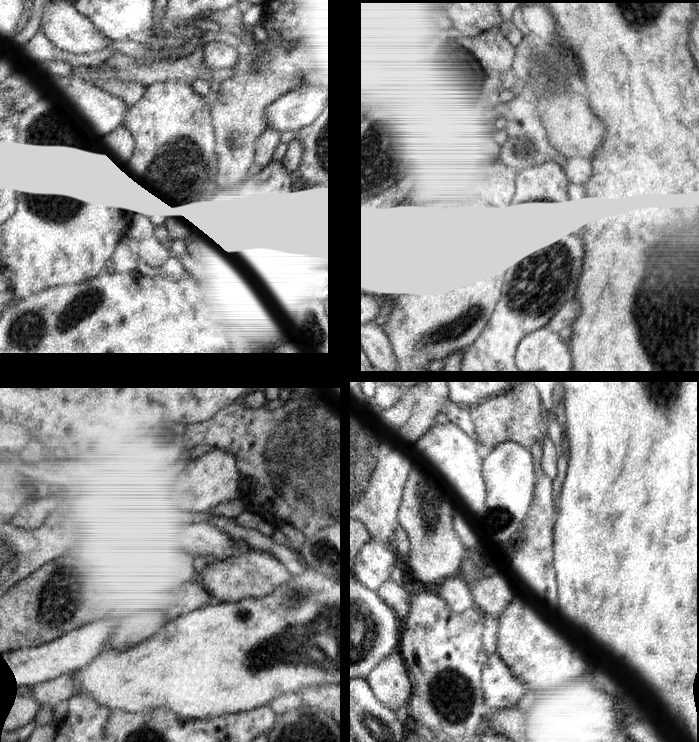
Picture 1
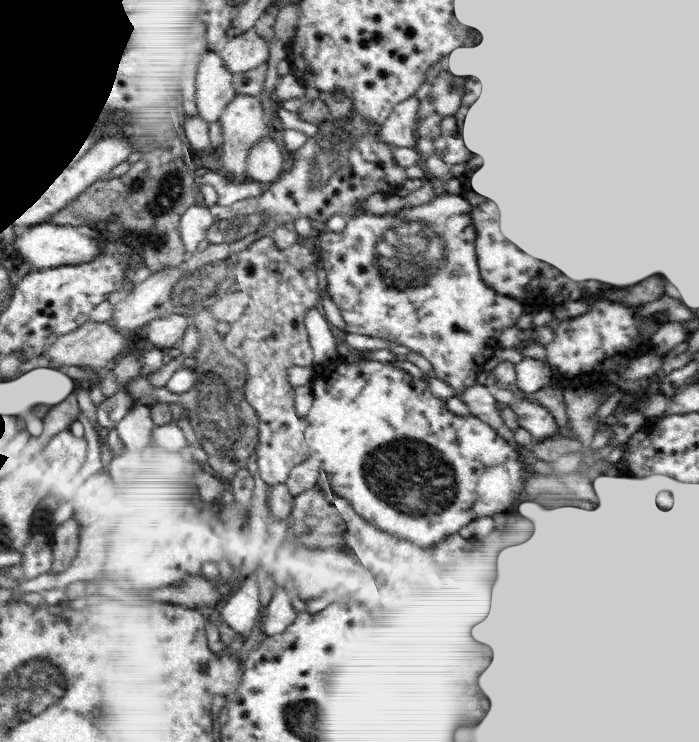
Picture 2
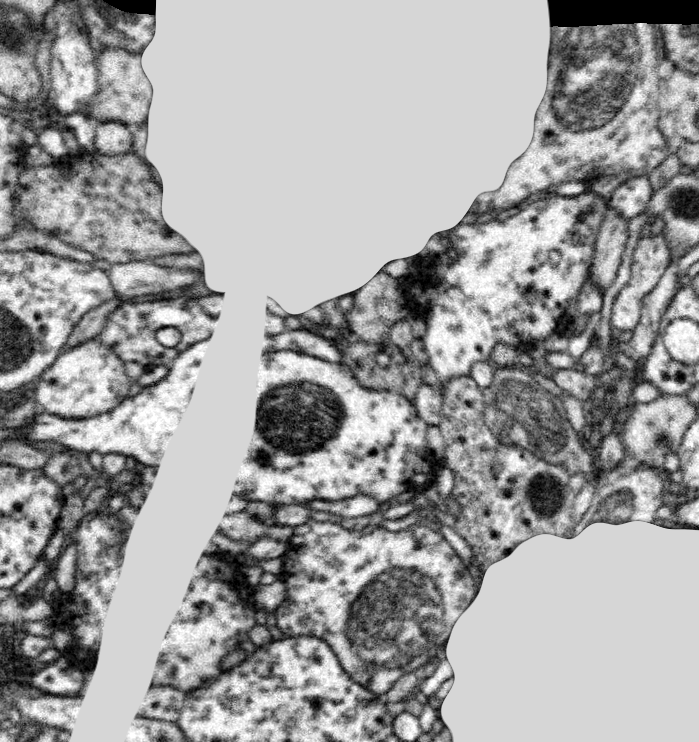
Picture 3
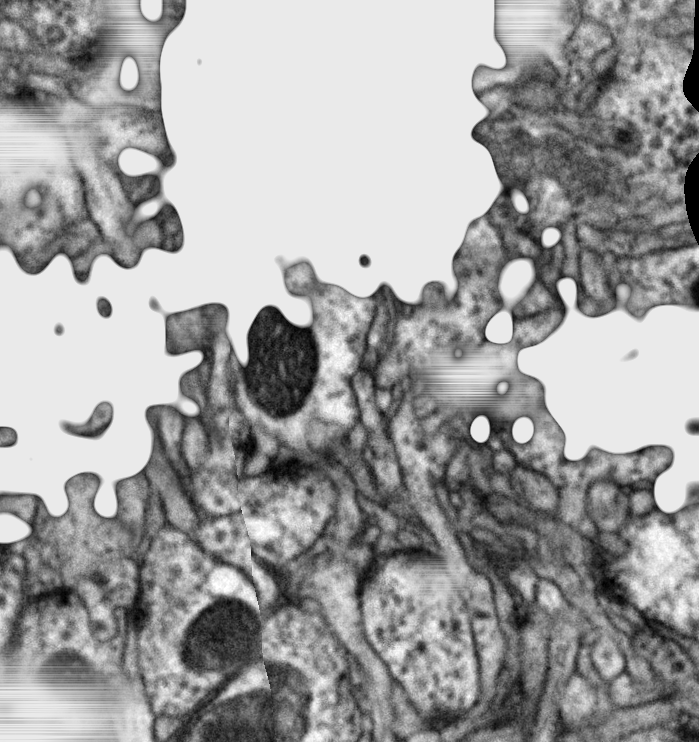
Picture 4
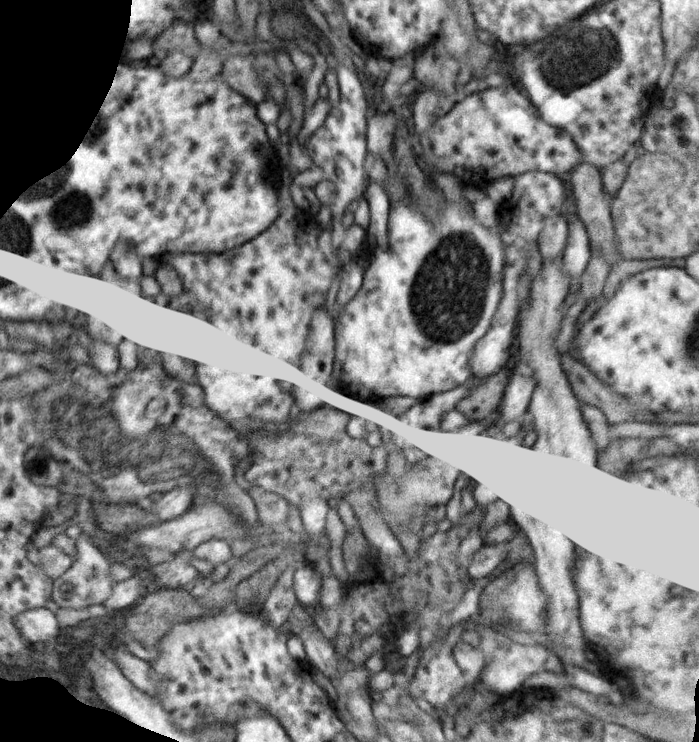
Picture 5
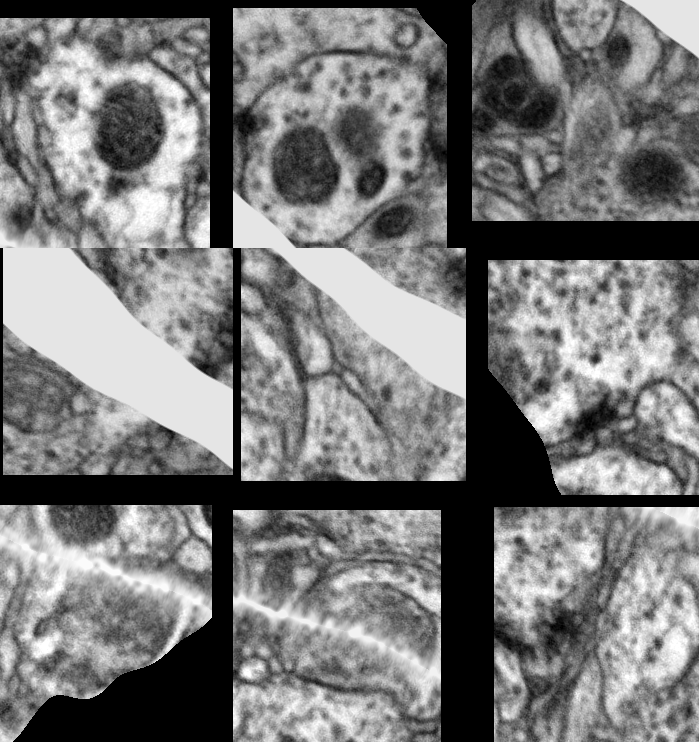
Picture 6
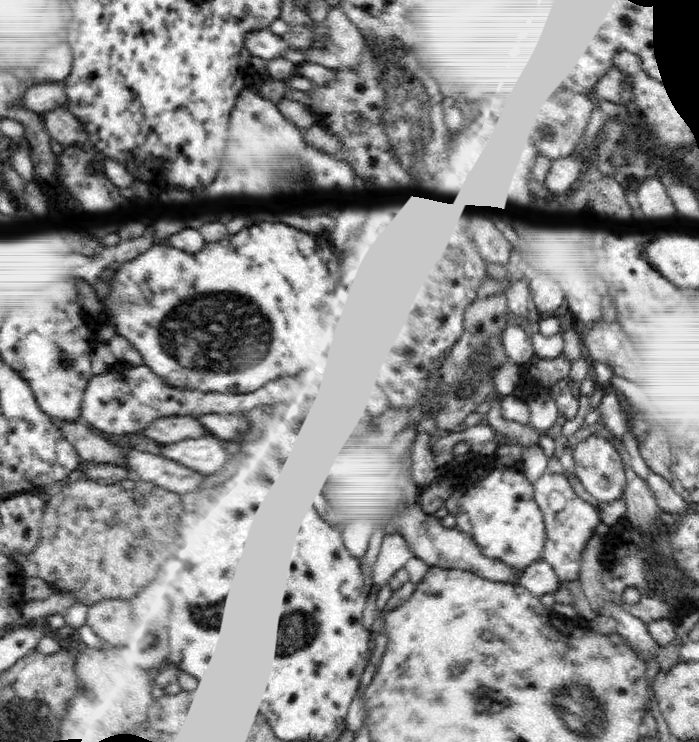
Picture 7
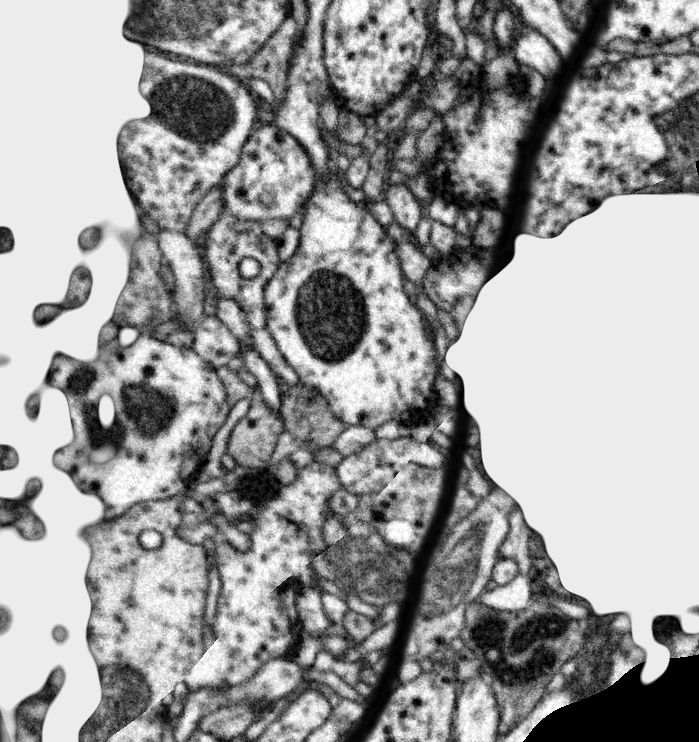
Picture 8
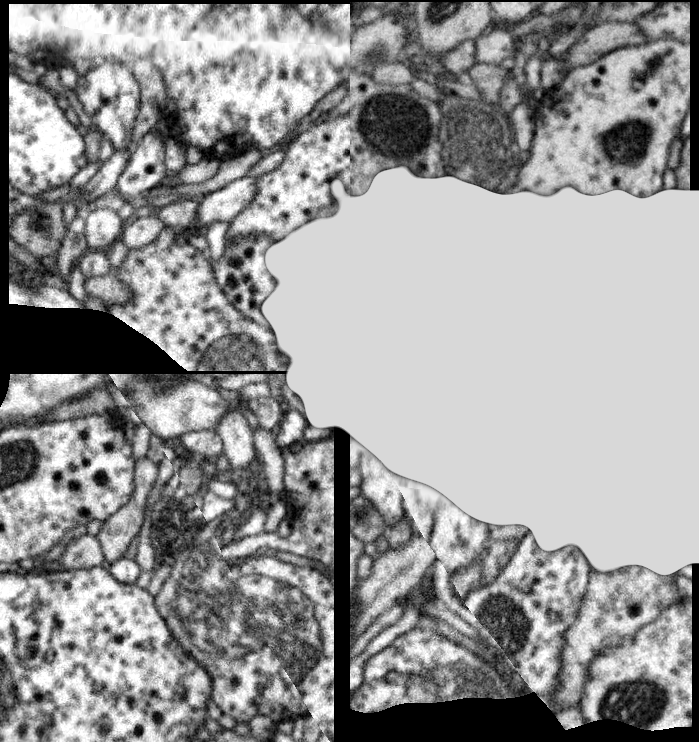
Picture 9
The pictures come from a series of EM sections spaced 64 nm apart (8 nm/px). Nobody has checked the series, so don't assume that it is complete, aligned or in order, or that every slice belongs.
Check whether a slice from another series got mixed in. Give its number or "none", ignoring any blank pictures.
1

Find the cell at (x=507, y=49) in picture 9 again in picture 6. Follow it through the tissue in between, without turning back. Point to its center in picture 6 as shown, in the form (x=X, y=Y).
(x=674, y=69)

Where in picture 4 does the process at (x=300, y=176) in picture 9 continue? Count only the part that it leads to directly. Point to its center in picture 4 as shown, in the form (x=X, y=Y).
(x=413, y=617)

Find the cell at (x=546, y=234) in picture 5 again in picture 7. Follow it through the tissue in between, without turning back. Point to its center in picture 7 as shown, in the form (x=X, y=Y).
(x=167, y=428)

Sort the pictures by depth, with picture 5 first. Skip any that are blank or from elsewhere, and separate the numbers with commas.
5, 4, 7, 2, 8, 3, 6, 9

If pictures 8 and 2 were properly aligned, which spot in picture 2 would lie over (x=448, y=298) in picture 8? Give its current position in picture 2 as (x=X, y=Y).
(x=442, y=365)

